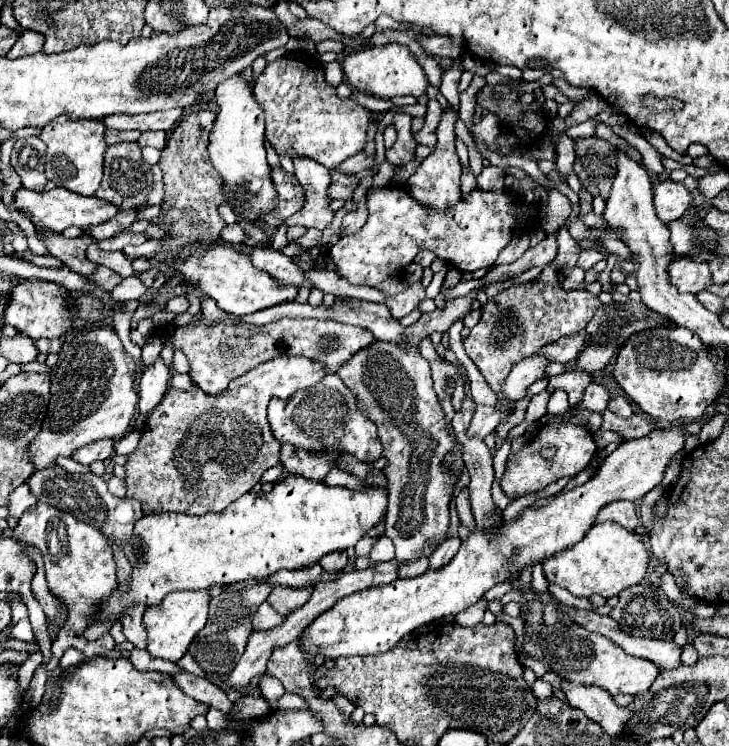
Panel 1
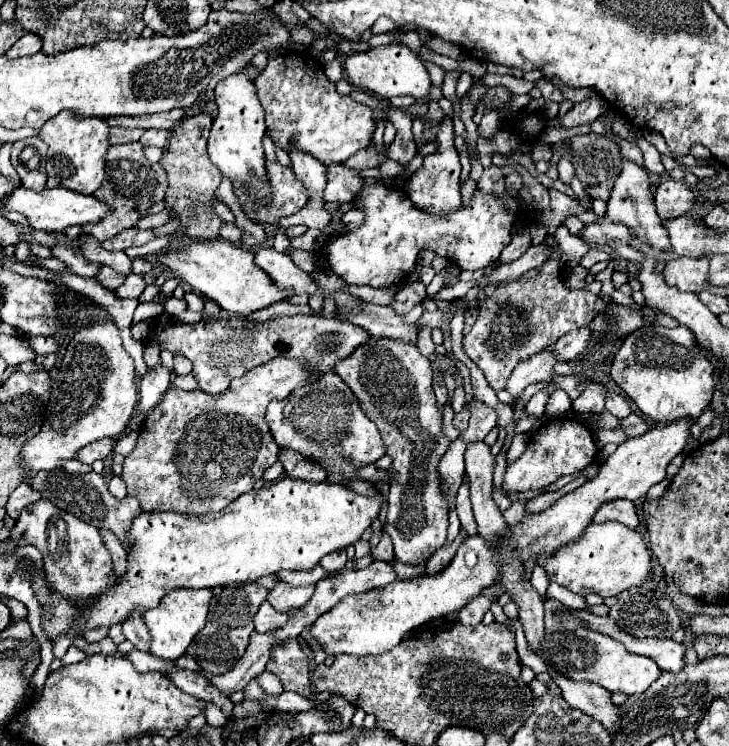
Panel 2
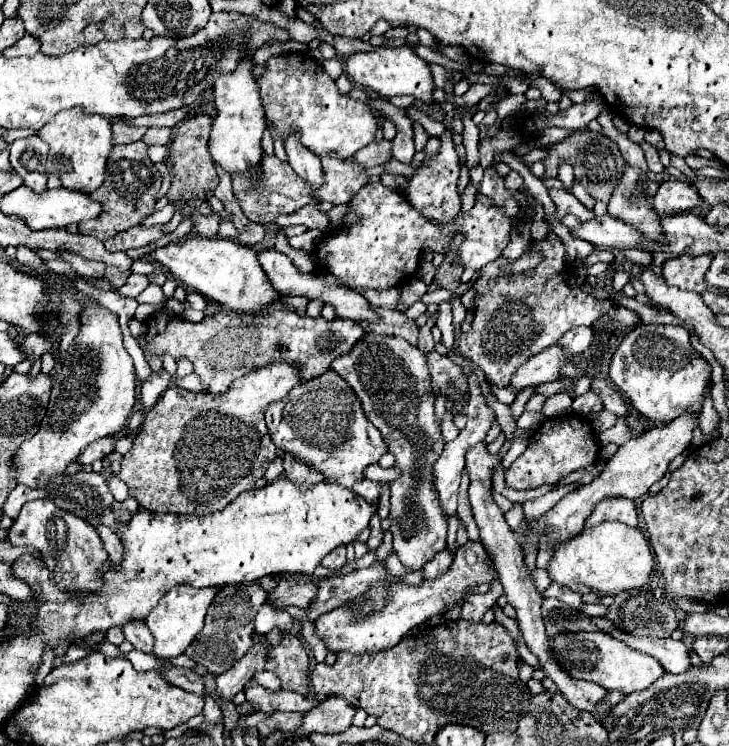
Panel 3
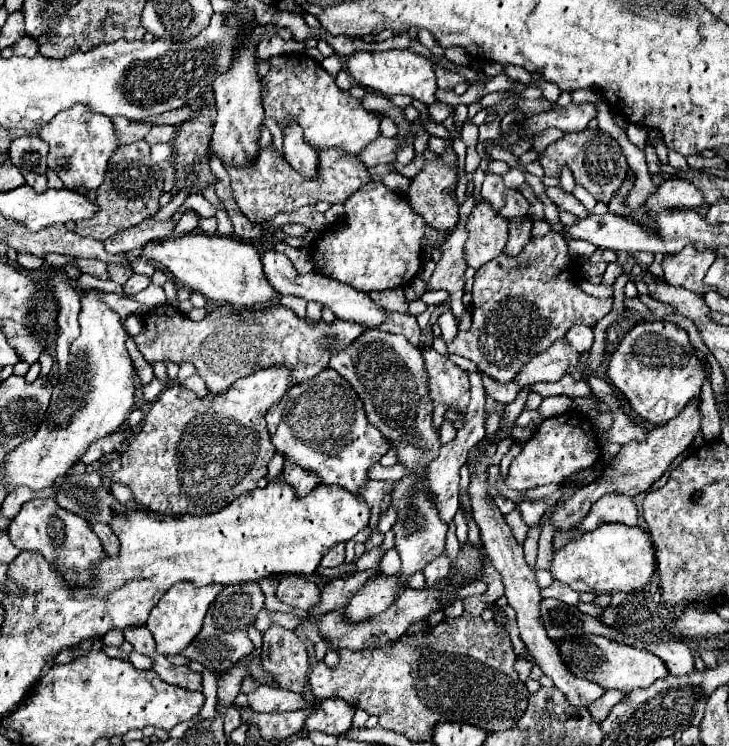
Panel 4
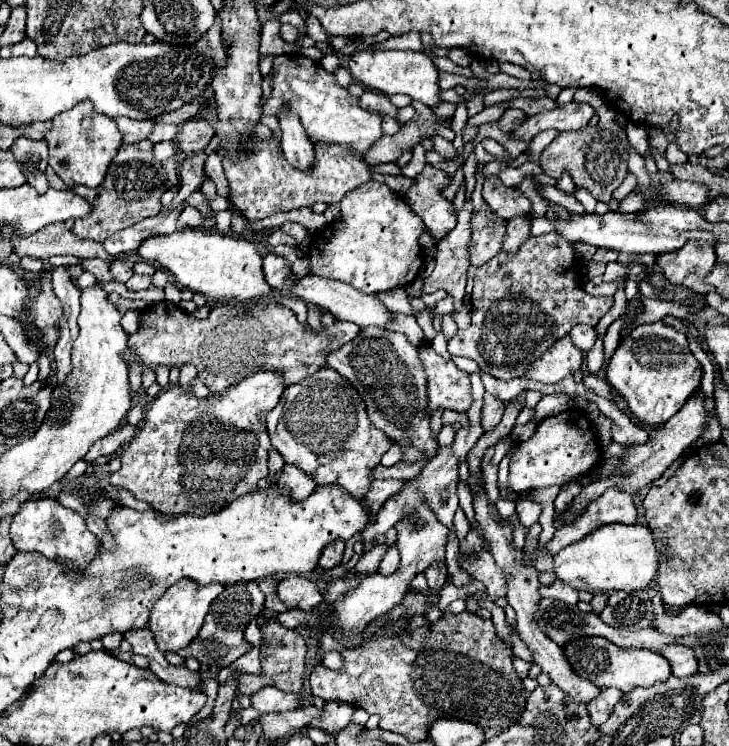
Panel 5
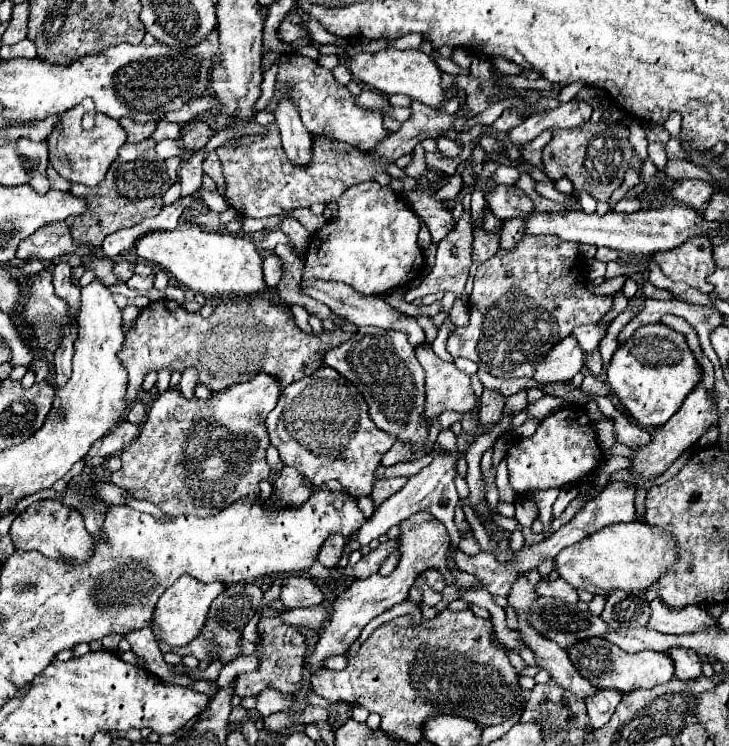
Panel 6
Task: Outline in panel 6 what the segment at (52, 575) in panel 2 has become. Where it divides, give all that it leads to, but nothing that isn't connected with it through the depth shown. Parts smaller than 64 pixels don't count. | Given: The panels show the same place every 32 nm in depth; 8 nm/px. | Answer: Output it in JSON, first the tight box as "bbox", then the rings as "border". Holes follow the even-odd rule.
{"bbox":[10,500,94,564],"border":[[[40,500],[30,504],[22,514],[14,518],[10,536],[14,546],[20,550],[38,550],[50,558],[60,558],[72,564],[88,560],[92,556],[92,546],[94,546],[90,534],[84,528],[80,512],[72,512],[72,508],[66,508],[66,504],[58,500]]]}

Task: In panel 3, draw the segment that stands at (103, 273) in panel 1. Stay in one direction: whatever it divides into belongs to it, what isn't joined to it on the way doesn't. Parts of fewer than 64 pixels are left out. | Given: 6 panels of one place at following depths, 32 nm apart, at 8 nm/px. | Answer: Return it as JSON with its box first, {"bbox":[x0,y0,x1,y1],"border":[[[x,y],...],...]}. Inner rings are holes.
{"bbox":[104,266,132,286],"border":[[[106,266],[106,272],[104,272],[106,280],[108,280],[108,282],[112,282],[114,286],[122,286],[122,284],[128,280],[128,276],[130,276],[130,274],[132,274],[130,270],[122,272],[122,270],[120,270],[120,268],[116,268],[116,266]]]}

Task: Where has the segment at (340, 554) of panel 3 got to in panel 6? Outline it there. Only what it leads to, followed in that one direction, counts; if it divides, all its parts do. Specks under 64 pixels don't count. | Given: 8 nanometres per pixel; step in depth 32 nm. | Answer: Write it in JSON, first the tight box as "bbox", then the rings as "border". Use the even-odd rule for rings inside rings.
{"bbox":[318,536,344,566],"border":[[[332,536],[332,540],[328,540],[324,548],[320,548],[318,562],[324,566],[336,566],[342,554],[342,546],[344,546],[344,536]]]}

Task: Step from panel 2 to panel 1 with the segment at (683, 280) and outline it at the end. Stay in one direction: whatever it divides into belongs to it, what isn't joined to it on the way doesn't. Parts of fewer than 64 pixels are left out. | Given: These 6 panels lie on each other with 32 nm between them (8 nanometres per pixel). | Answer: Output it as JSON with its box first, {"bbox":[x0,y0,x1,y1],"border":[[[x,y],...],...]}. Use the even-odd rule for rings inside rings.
{"bbox":[668,256,712,294],"border":[[[688,256],[672,260],[668,266],[670,284],[674,284],[680,292],[698,294],[704,288],[712,286],[712,276],[708,270],[708,262],[696,262]]]}

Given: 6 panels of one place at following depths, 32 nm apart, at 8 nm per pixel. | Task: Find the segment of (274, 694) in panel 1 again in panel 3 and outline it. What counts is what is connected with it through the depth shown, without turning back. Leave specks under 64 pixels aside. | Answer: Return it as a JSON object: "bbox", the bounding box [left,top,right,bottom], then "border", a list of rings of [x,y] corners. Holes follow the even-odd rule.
{"bbox":[253,671,281,691],"border":[[[270,671],[257,672],[253,678],[258,684],[268,688],[268,690],[278,691],[281,690],[281,683],[279,678]]]}

